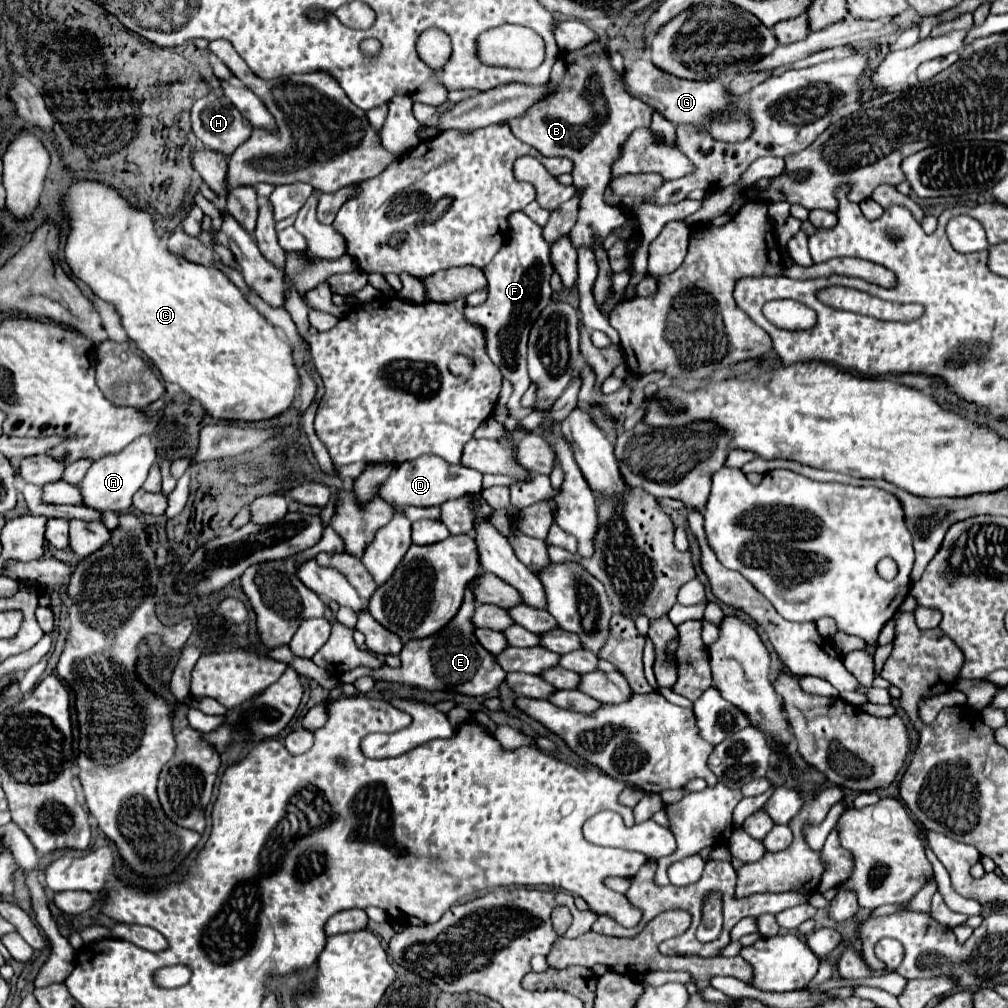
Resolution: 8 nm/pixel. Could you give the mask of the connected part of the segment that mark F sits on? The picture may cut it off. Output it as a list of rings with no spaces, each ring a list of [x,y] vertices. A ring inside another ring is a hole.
[[[523,212],[511,214],[507,218],[511,226],[511,234],[507,244],[495,254],[489,262],[485,278],[489,282],[489,296],[481,306],[465,306],[465,318],[483,326],[487,334],[487,354],[495,366],[499,366],[501,374],[513,384],[513,394],[507,402],[507,410],[511,416],[521,416],[521,396],[531,384],[527,374],[527,336],[535,318],[543,312],[547,302],[551,302],[551,286],[549,278],[553,274],[553,266],[549,260],[549,244],[543,240],[541,226],[537,226],[529,216]]]

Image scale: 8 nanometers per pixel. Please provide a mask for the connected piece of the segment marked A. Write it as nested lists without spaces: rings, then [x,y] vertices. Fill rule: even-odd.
[[[155,436],[135,438],[135,442],[131,442],[131,446],[125,446],[119,454],[99,458],[99,462],[93,462],[93,466],[89,468],[87,476],[81,482],[85,504],[91,506],[93,510],[113,510],[113,512],[129,510],[133,494],[143,486],[155,458],[157,458]]]

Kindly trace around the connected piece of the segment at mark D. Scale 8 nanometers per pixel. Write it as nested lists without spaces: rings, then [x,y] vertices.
[[[421,456],[415,460],[407,460],[401,464],[395,464],[387,482],[379,486],[379,496],[385,502],[391,502],[391,506],[439,506],[447,500],[465,496],[465,494],[479,494],[481,492],[483,474],[477,470],[471,470],[461,464],[449,464],[447,460],[439,456]]]

